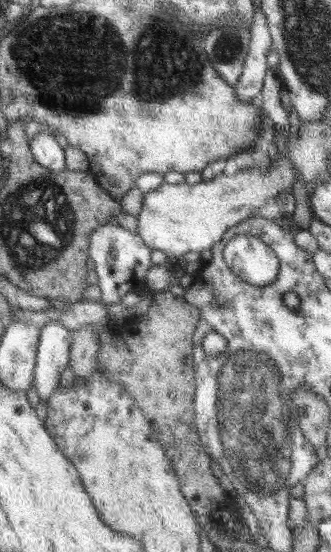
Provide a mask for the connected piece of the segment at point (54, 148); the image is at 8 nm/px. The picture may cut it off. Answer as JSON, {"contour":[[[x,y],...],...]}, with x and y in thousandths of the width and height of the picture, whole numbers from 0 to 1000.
{"contour":[[[127,237],[100,246],[100,254],[88,259],[94,279],[118,301],[172,312],[199,306],[190,266],[172,259],[160,245]]]}

